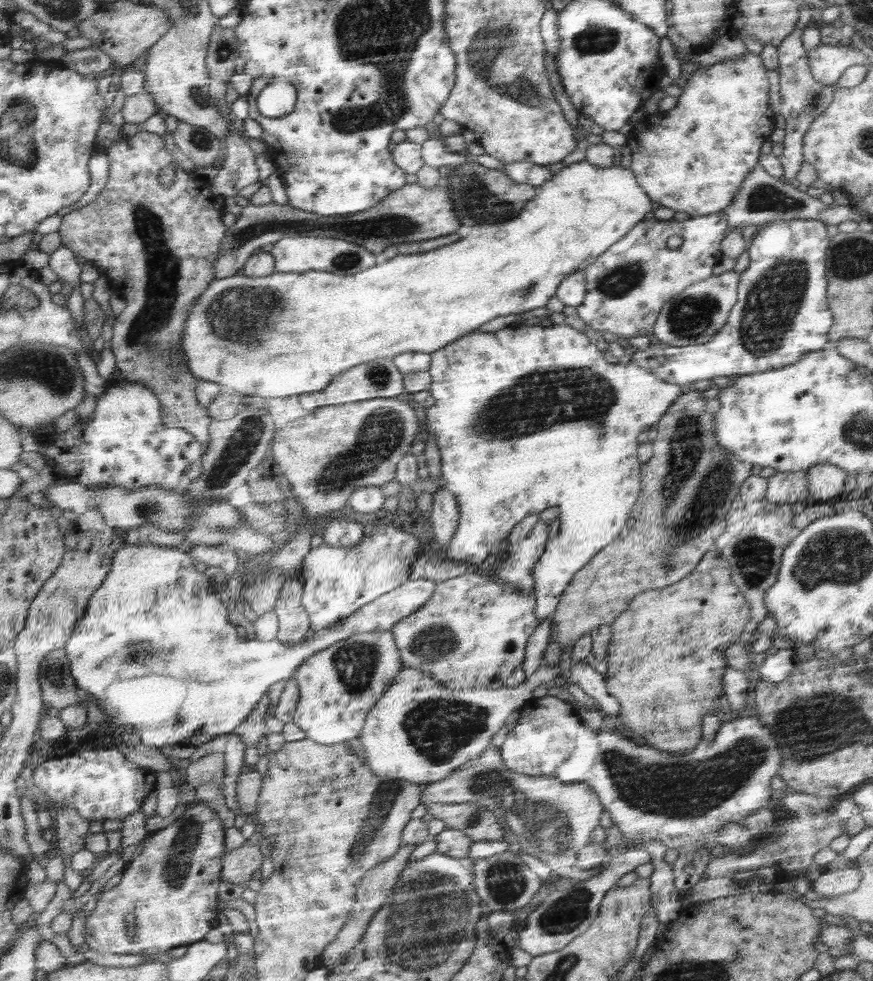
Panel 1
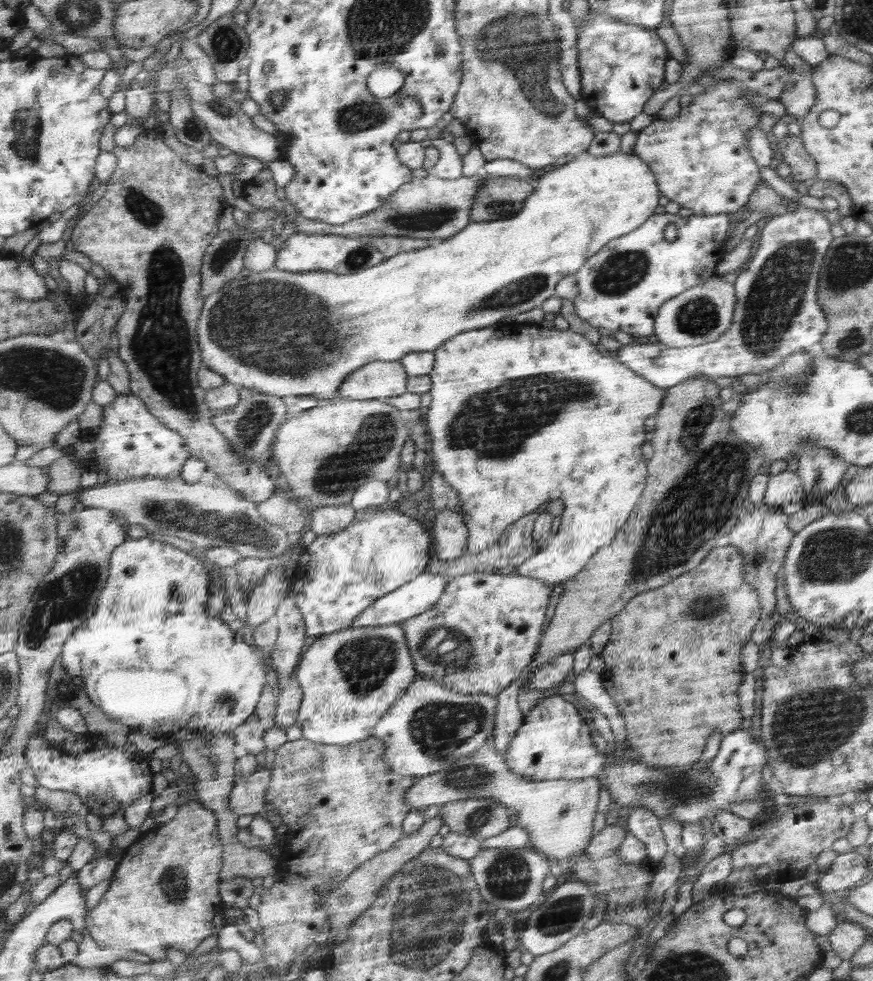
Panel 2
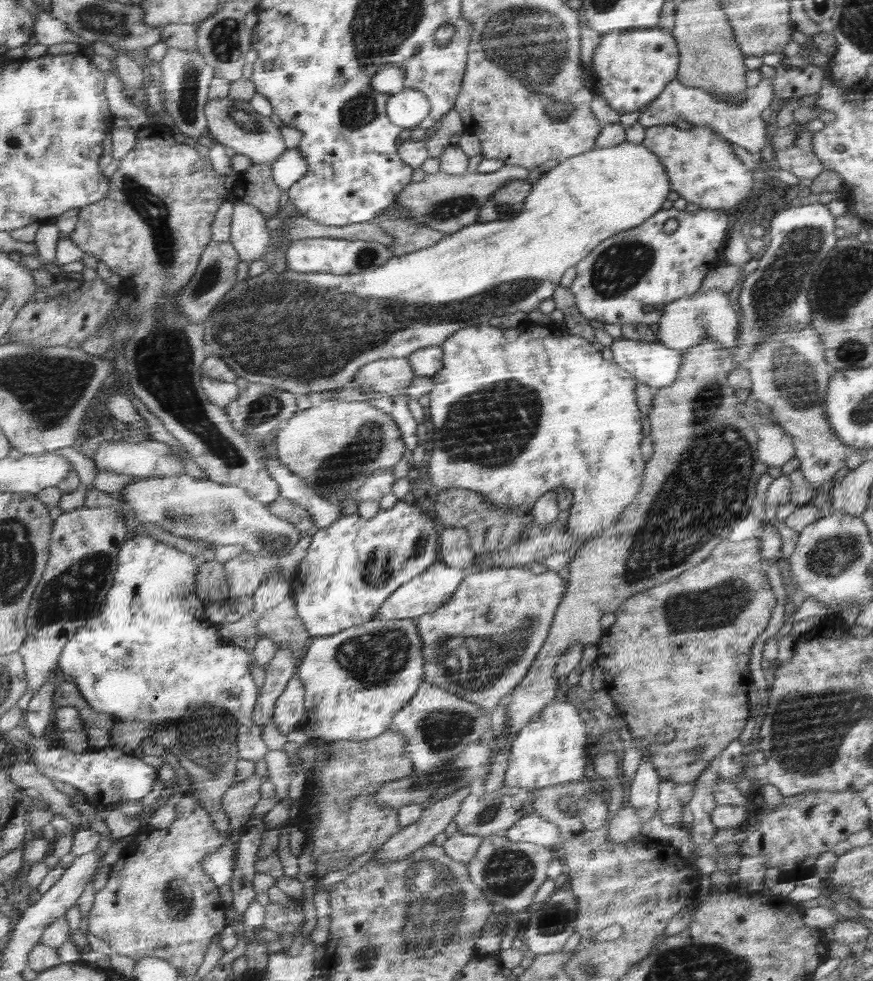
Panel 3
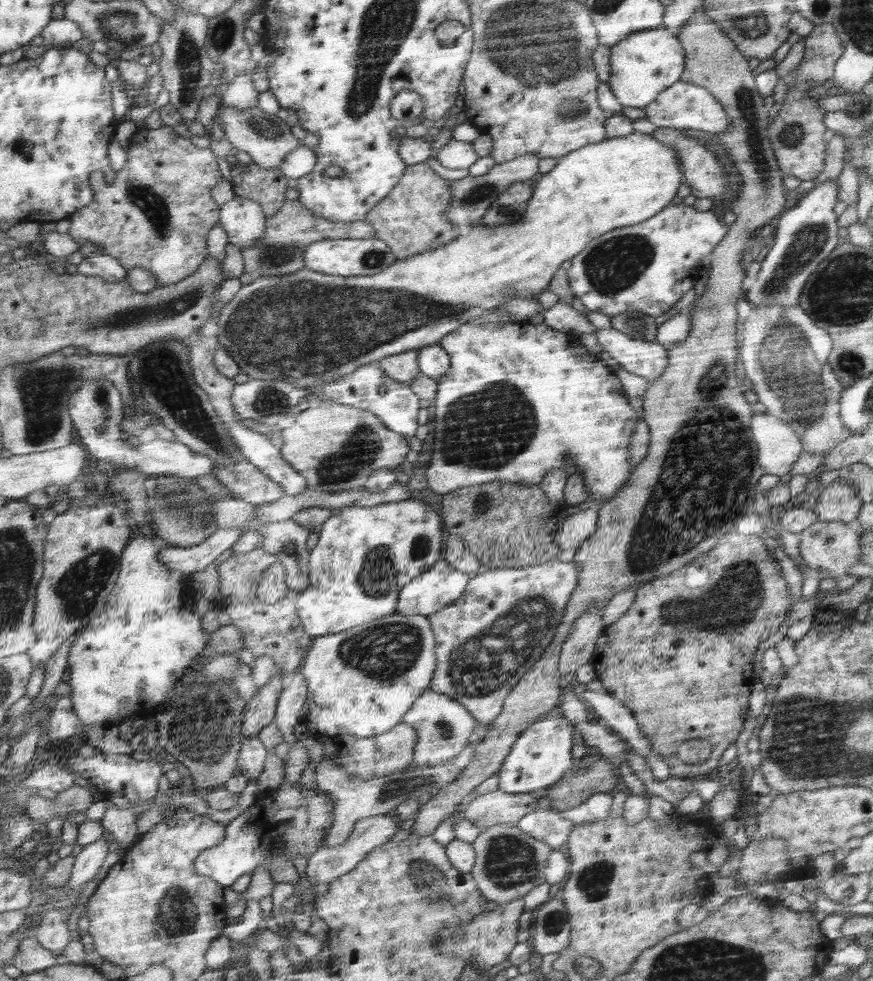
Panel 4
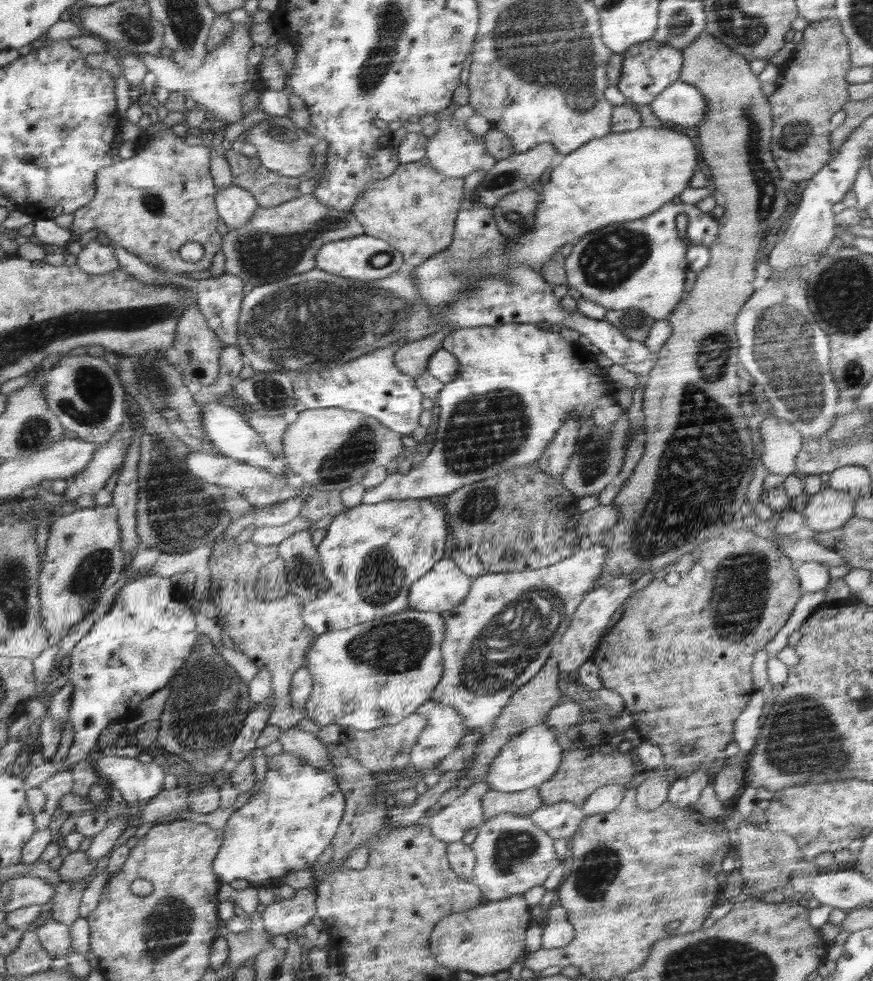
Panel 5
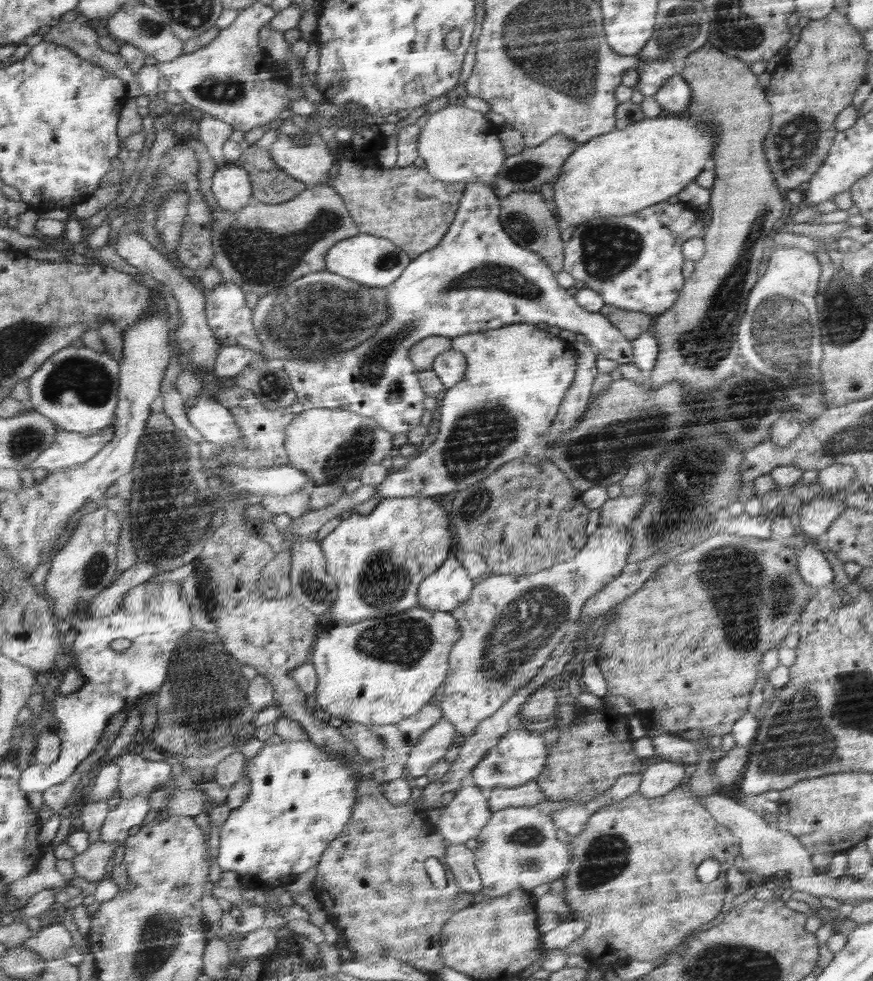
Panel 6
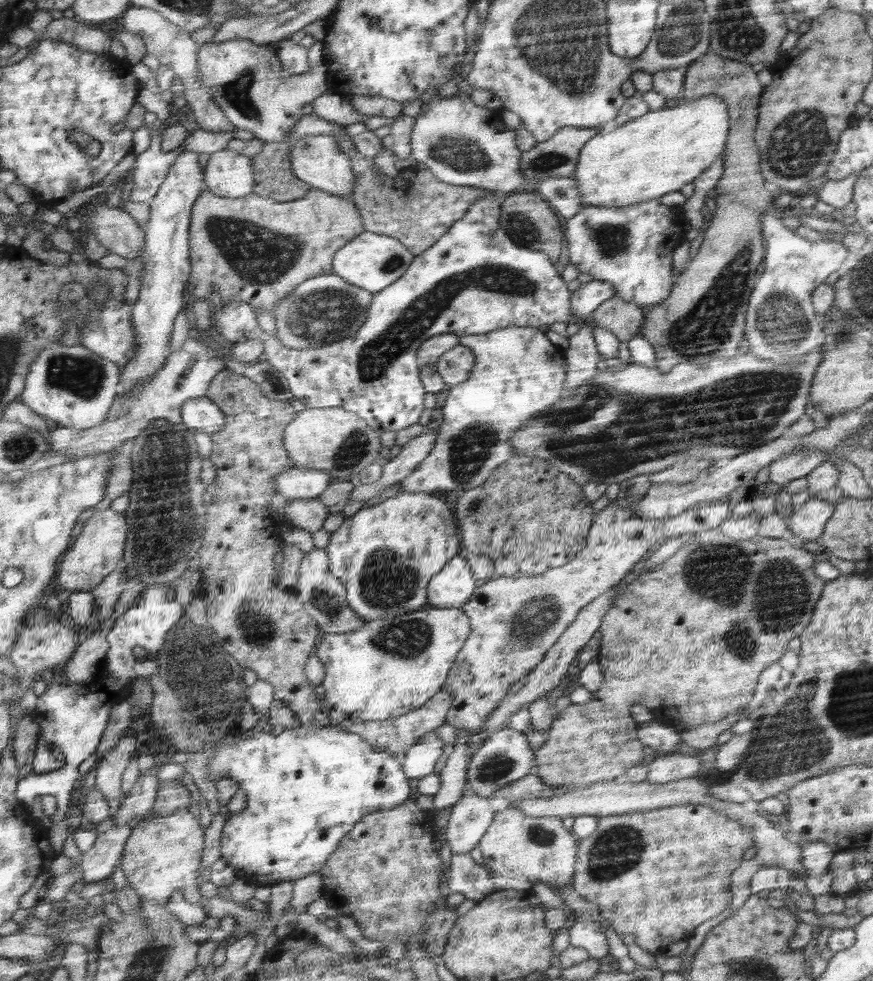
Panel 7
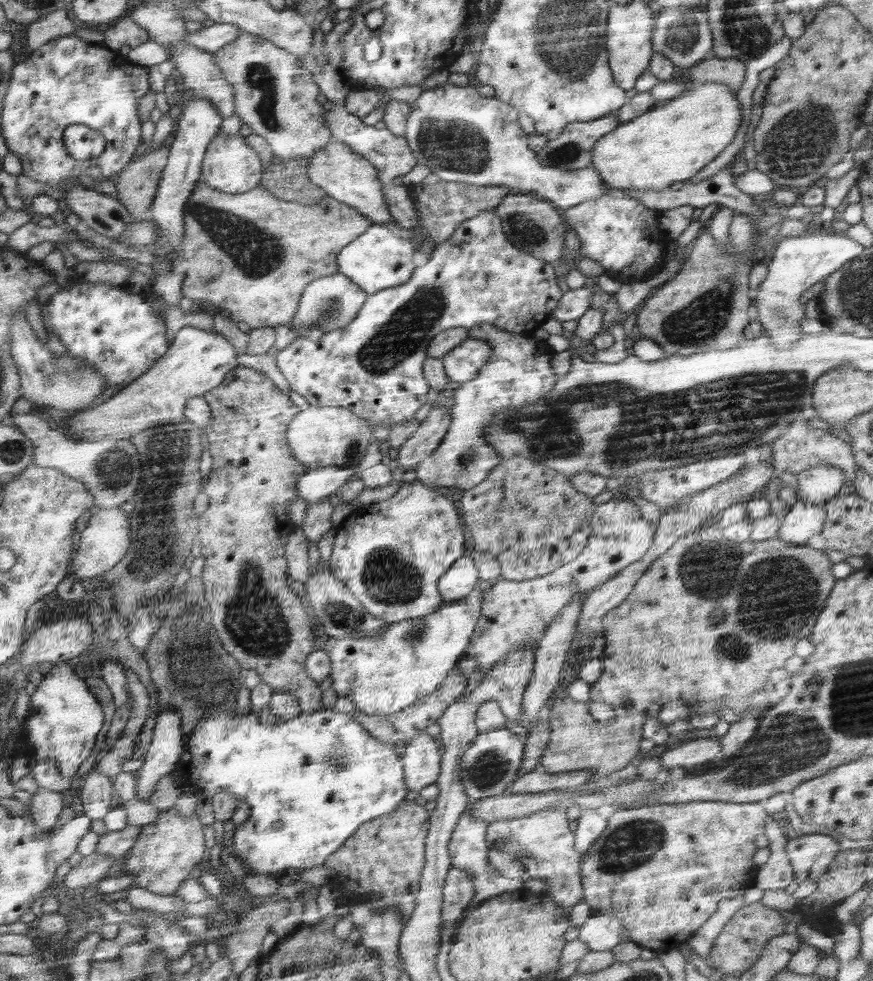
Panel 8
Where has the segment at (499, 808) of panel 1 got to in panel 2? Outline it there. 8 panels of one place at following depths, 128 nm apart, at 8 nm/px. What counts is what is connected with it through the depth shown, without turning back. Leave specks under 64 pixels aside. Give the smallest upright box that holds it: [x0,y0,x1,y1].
[405,745,601,869]

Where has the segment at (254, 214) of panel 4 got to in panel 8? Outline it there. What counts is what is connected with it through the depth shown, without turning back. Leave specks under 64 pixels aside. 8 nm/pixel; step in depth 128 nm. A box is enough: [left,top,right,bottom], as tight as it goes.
[202,132,263,194]

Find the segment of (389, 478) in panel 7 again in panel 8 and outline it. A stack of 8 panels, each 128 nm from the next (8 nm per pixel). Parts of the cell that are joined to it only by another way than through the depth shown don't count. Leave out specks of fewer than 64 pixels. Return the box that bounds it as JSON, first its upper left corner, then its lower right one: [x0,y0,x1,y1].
[393,407,451,475]

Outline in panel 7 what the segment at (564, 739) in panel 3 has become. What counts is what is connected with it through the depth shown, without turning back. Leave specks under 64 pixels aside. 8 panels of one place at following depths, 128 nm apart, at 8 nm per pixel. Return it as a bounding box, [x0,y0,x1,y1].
[467,727,535,797]

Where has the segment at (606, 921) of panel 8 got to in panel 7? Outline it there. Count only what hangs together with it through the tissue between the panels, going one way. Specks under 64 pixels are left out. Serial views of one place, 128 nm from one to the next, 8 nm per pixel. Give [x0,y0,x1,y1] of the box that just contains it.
[568,922,608,958]

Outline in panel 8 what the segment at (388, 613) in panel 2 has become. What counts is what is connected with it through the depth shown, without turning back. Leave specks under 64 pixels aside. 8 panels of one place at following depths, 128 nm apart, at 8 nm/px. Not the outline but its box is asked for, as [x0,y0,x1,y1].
[440,555,479,603]

